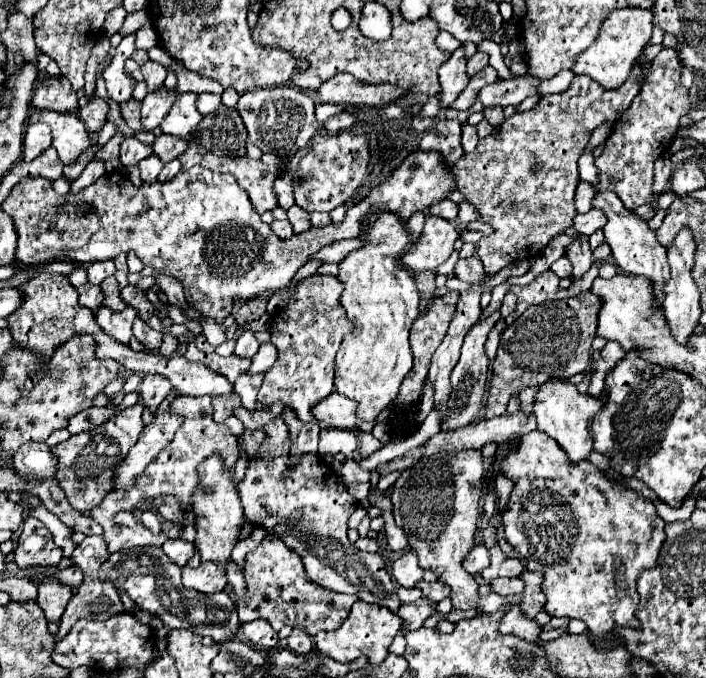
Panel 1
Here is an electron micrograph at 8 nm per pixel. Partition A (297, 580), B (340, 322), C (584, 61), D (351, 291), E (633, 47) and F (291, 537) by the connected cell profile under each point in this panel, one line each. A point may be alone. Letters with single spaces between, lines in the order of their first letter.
A
B
C E
D
F

